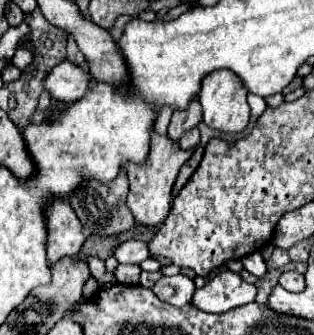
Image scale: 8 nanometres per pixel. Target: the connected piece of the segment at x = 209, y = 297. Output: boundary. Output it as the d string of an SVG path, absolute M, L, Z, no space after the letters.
M224 270L212 280L208 280L204 288L194 292L192 304L204 312L222 314L232 308L250 304L254 300L256 300L256 286L244 282L238 274Z

